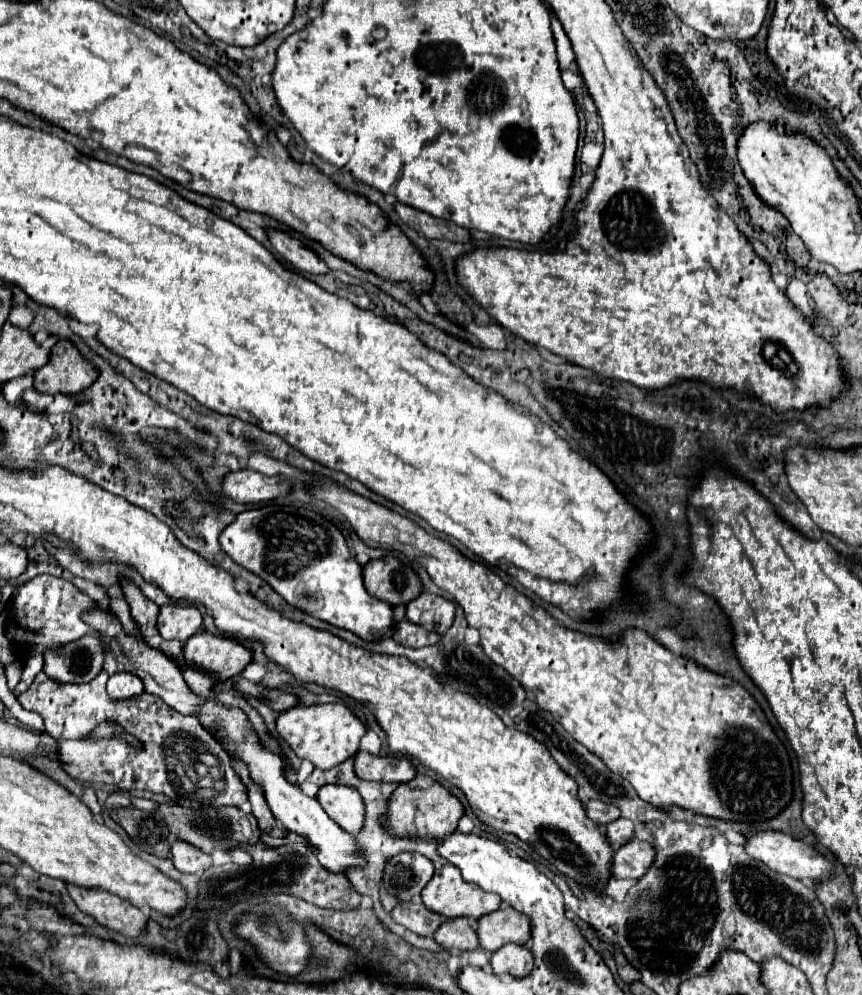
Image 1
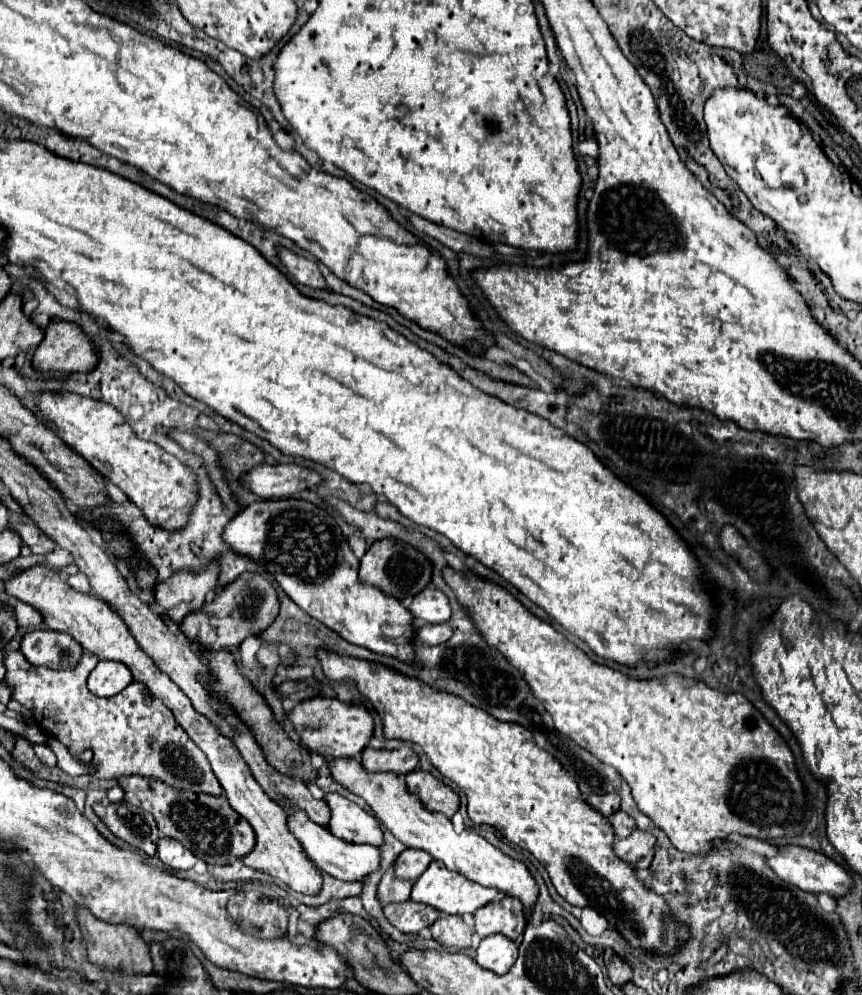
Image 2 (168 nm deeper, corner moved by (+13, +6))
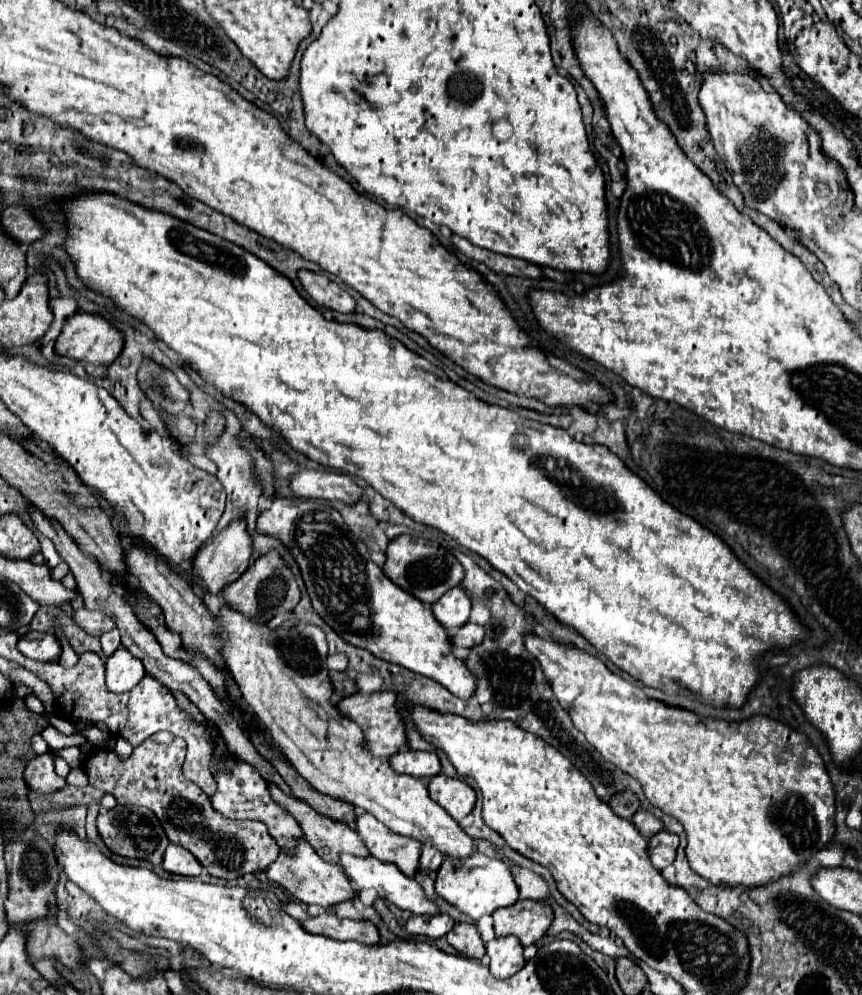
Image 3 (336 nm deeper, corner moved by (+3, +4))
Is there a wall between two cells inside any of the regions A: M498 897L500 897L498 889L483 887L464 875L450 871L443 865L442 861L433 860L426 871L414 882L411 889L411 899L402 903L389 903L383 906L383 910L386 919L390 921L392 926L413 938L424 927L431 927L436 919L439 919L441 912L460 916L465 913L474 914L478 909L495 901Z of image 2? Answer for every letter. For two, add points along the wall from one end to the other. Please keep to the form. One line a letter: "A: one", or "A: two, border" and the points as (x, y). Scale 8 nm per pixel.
A: two, border (411, 899), (429, 904), (440, 912)

